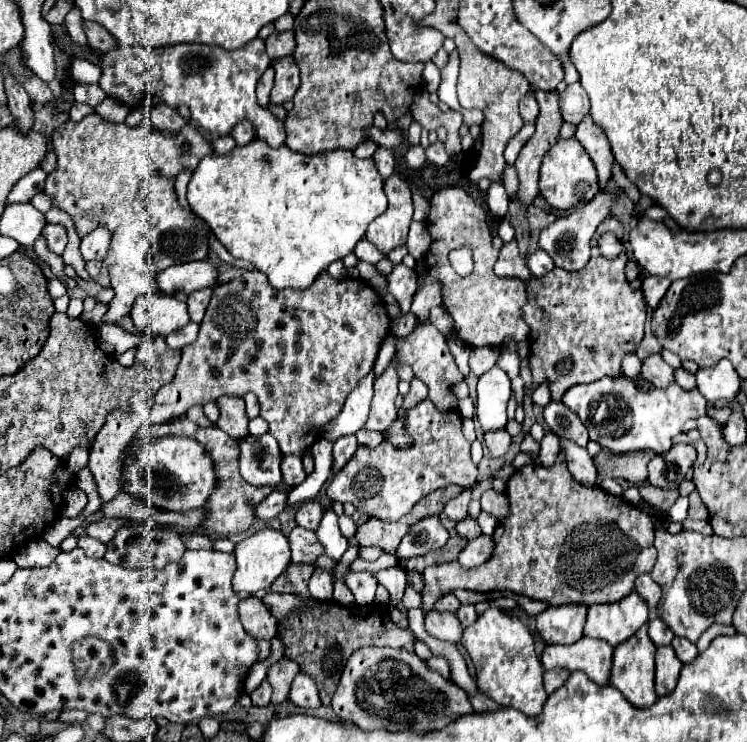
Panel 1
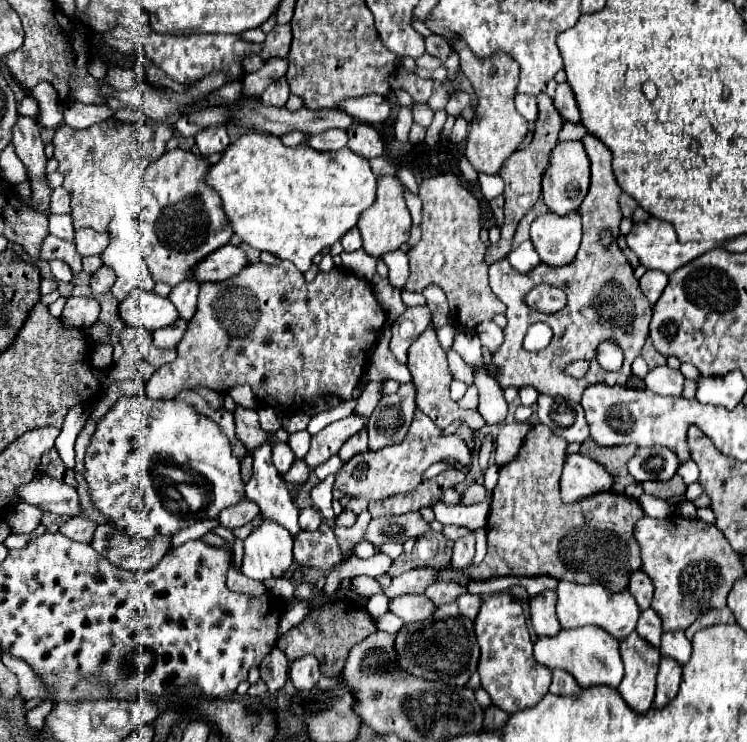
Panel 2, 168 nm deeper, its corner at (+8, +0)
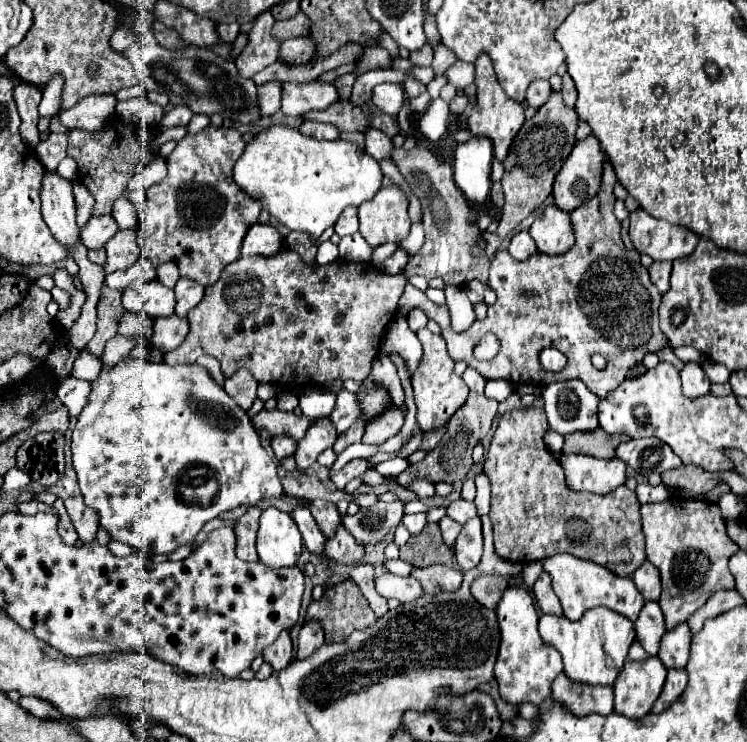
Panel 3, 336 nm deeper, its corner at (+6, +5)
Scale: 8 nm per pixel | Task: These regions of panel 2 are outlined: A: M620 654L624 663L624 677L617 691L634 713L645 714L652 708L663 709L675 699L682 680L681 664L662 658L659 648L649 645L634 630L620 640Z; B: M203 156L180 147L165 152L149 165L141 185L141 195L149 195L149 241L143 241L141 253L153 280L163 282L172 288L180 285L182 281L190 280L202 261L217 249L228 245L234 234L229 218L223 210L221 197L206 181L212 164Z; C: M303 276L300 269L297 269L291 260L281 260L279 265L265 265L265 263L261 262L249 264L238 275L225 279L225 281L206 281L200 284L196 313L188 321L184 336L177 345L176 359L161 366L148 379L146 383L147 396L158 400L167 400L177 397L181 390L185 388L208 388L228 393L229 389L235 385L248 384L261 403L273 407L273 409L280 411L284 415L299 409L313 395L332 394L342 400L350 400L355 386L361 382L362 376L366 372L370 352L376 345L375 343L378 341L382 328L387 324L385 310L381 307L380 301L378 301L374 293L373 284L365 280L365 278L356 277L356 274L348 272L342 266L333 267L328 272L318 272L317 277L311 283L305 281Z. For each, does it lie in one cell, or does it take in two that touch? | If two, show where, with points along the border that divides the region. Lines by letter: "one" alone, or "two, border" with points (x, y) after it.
A: two, border (661, 657), (655, 677), (652, 707)
B: one
C: one

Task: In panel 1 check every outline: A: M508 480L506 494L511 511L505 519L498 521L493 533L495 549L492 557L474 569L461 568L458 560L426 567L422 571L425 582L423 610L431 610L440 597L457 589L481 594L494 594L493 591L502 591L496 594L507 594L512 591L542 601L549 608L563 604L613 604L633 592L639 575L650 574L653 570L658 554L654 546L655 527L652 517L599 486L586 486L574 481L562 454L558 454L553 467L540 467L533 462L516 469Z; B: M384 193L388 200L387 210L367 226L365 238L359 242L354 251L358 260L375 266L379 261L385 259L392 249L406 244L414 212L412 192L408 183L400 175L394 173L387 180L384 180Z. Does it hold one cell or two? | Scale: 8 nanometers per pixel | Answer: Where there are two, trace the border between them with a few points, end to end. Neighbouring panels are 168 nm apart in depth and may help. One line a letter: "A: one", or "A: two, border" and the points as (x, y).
A: one
B: two, border (365, 238), (372, 242), (385, 256)

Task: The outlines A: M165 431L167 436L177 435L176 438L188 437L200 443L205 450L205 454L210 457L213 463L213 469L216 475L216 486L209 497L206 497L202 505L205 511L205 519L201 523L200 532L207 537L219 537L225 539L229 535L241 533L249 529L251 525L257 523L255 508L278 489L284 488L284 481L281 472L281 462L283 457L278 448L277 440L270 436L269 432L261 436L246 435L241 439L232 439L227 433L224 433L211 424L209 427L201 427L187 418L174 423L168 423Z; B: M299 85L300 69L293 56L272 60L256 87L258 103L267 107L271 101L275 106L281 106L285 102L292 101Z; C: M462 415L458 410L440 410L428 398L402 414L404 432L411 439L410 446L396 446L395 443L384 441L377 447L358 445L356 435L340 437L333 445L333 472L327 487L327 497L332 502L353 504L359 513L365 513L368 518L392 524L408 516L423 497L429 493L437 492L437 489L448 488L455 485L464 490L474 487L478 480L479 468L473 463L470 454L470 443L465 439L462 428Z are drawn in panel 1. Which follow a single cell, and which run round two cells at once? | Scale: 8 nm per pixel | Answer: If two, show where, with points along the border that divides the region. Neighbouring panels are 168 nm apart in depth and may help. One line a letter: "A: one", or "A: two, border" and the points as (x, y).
A: two, border (237, 440), (237, 467), (239, 475), (251, 484), (271, 484), (275, 487)
B: two, border (270, 65), (273, 70), (273, 81), (269, 93), (270, 100)
C: two, border (358, 445), (349, 460), (334, 473)

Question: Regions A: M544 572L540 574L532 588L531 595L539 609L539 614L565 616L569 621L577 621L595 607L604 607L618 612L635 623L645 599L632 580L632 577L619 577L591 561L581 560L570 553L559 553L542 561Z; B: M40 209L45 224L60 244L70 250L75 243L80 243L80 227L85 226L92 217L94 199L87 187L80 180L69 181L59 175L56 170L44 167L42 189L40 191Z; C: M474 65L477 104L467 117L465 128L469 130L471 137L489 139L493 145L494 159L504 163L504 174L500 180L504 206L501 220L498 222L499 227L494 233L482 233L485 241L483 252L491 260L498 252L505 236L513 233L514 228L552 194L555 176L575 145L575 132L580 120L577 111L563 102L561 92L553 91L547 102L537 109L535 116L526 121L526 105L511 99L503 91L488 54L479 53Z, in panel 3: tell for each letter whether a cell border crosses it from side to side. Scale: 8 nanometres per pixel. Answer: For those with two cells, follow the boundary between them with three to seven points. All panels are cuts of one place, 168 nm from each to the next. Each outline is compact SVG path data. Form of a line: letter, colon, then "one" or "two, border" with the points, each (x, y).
A: two, border (544, 571), (551, 578), (552, 590), (560, 603), (562, 614)
B: two, border (72, 181), (75, 221), (80, 226)
C: two, border (525, 120), (512, 139), (504, 162)

